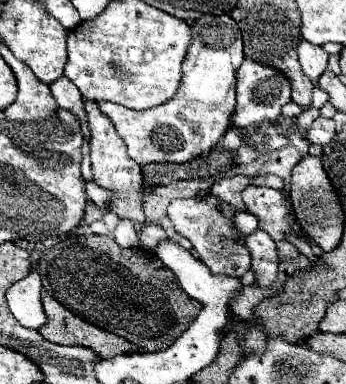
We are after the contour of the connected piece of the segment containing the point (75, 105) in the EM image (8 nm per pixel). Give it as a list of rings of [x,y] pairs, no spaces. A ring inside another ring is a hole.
[[[60,77],[58,81],[52,83],[52,95],[62,109],[74,113],[80,119],[80,127],[84,127],[82,135],[84,135],[84,139],[88,139],[90,127],[88,127],[88,117],[86,117],[86,111],[84,111],[84,97],[78,91],[78,87],[68,77]]]

